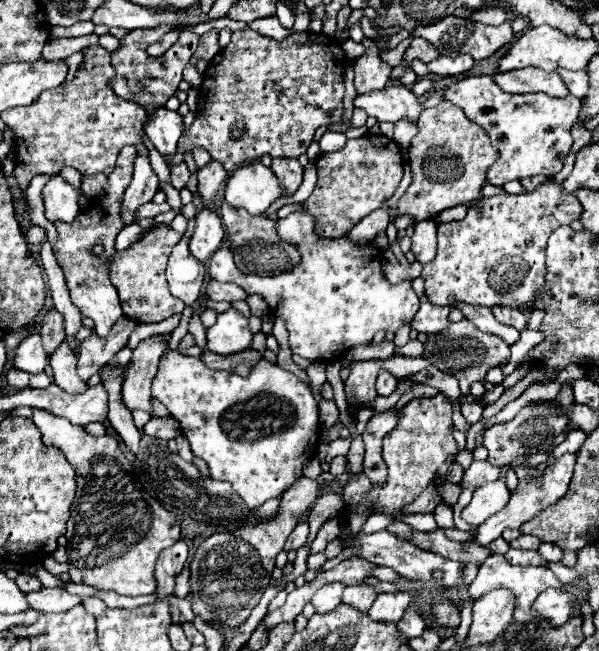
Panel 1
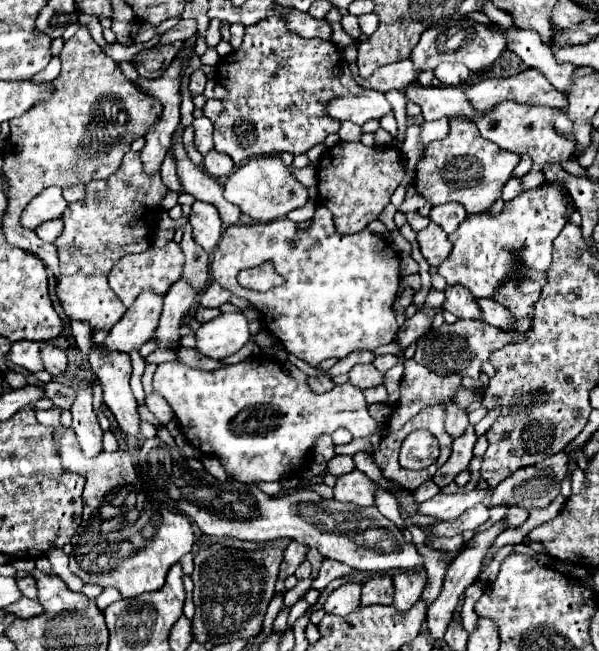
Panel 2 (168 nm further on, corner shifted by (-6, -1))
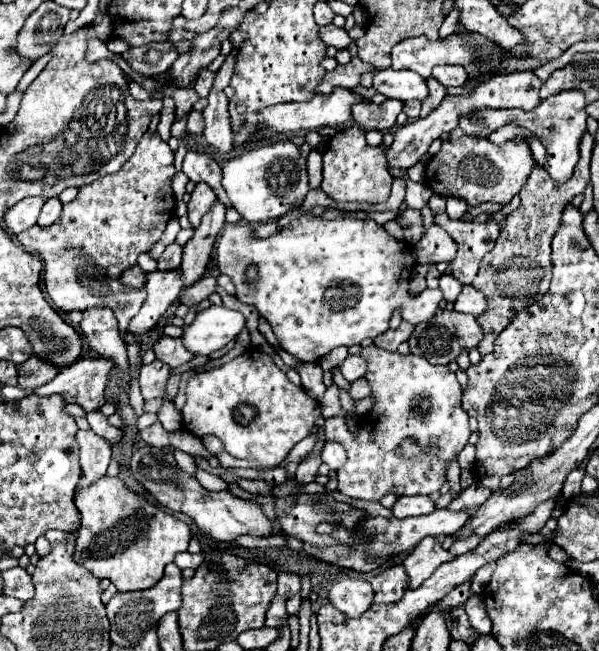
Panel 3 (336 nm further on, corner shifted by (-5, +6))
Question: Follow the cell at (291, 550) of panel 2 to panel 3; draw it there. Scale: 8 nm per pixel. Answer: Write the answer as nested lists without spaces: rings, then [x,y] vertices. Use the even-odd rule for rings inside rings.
[[[278,571],[278,595],[288,599],[300,591],[300,575],[290,571]]]

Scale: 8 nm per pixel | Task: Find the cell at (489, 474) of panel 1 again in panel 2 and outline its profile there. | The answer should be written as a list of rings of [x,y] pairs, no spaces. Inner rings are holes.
[[[475,488],[469,494],[463,494],[463,492],[457,492],[457,494],[437,494],[435,498],[423,502],[419,506],[419,512],[427,514],[431,518],[451,520],[451,518],[461,516],[467,508],[471,508],[471,506],[475,506],[479,502],[485,502],[487,496],[489,496],[489,492],[487,490],[479,490],[479,488]]]

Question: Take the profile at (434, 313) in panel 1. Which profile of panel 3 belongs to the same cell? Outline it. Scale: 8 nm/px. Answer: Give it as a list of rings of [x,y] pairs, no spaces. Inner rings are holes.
[[[402,321],[398,329],[388,329],[384,335],[376,337],[376,339],[374,339],[374,345],[382,347],[382,349],[386,349],[386,351],[396,351],[400,343],[404,343],[404,341],[408,341],[408,339],[410,339],[412,329],[414,329],[414,325],[412,325],[412,323]]]

